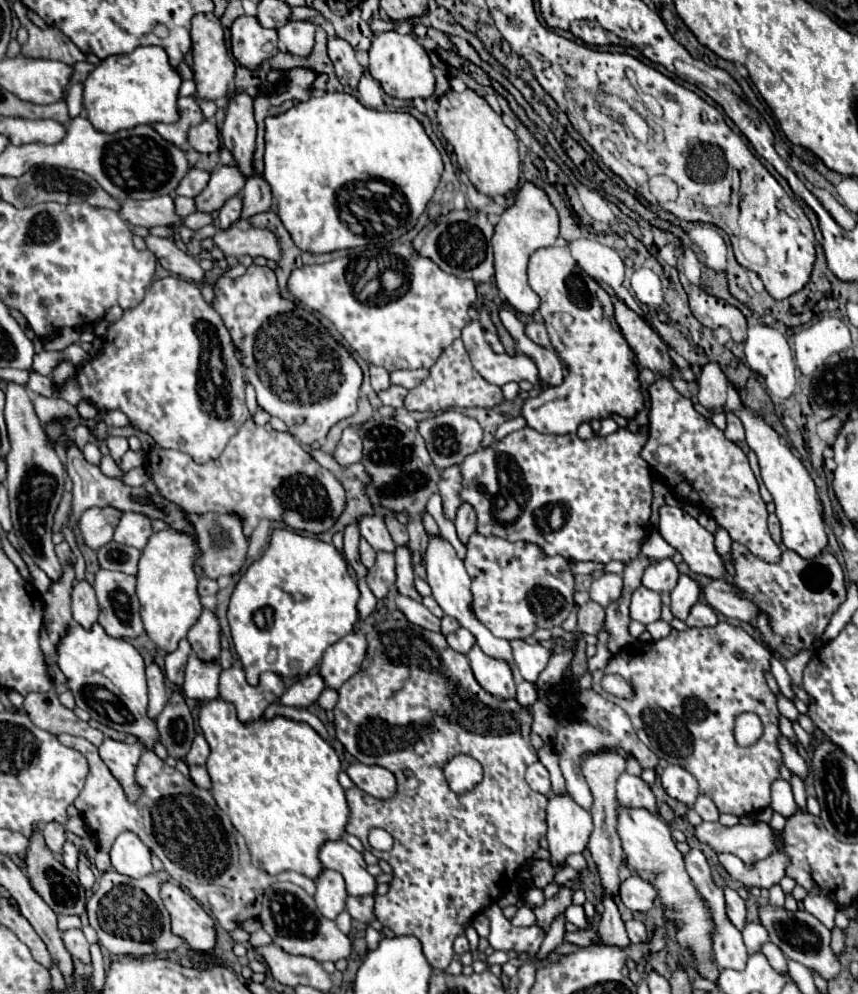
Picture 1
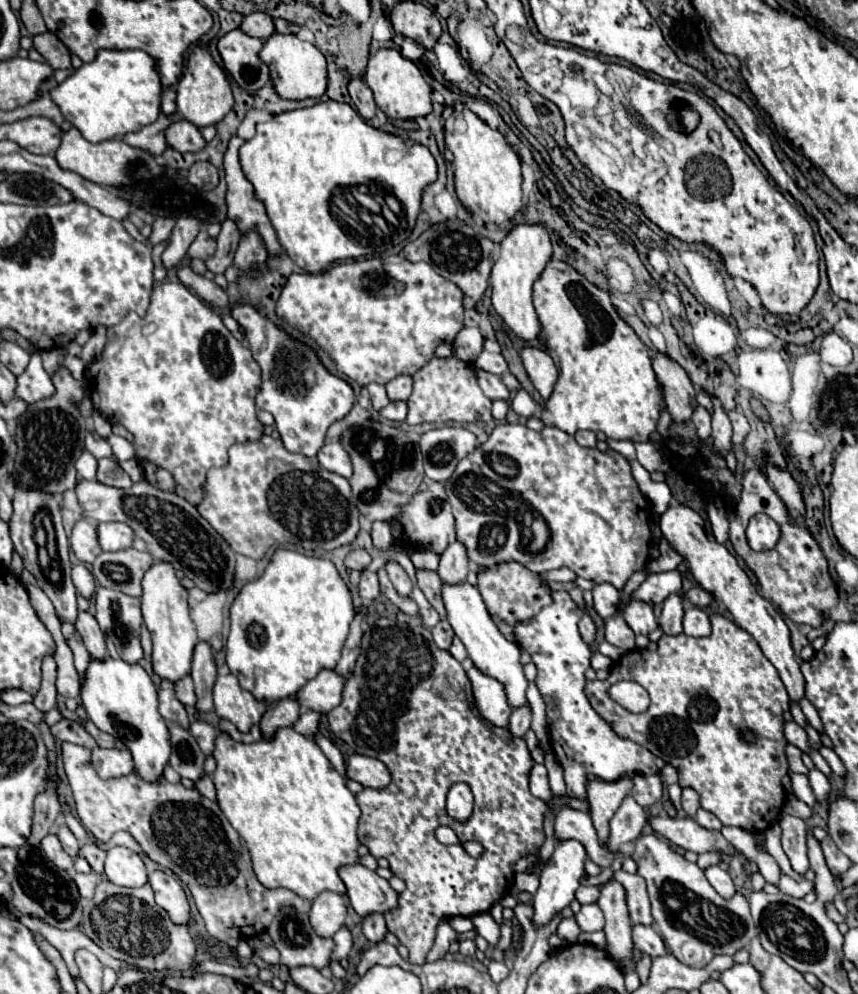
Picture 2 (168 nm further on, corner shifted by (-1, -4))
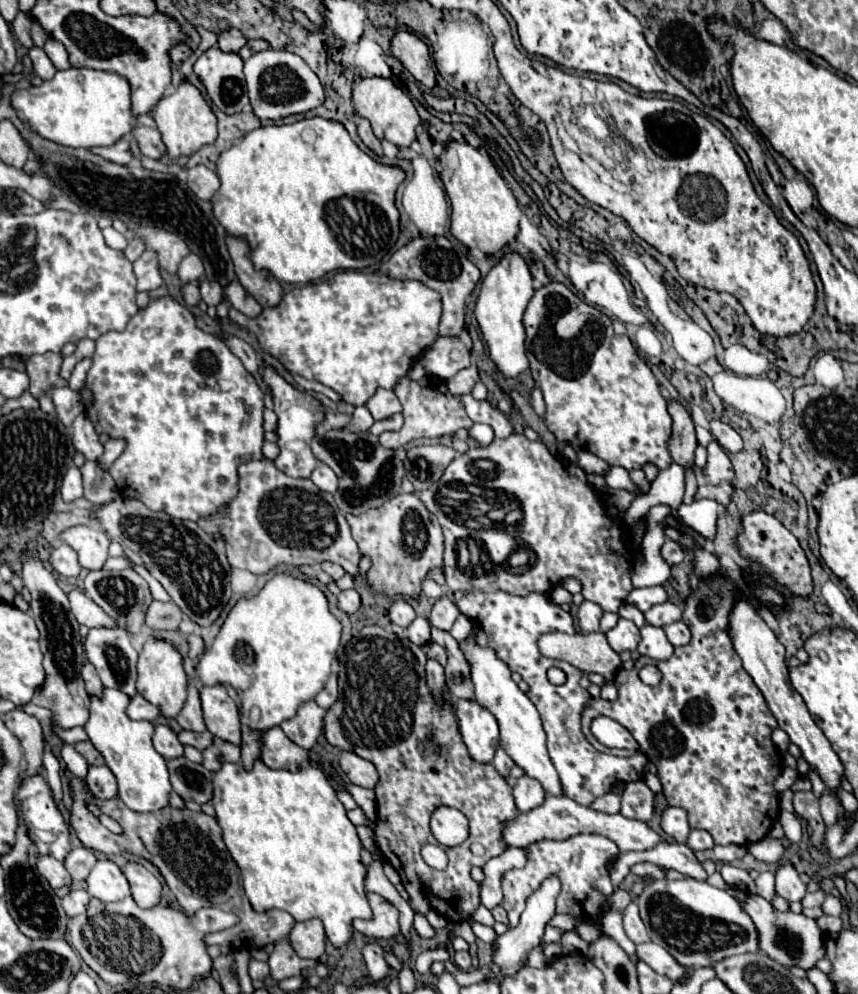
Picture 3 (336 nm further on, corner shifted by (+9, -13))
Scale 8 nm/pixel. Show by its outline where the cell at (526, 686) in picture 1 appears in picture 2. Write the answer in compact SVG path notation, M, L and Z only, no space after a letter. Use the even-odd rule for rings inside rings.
M520 707L520 711L512 711L512 717L510 717L510 733L514 737L522 739L526 735L526 731L530 729L530 719L532 719L530 707Z

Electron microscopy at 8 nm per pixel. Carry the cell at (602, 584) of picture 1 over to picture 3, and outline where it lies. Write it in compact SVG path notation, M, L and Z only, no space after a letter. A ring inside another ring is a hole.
M584 600L580 604L580 610L578 610L578 624L580 624L580 630L582 632L598 632L600 630L600 618L602 618L604 610L598 608L598 604L590 602L590 600Z

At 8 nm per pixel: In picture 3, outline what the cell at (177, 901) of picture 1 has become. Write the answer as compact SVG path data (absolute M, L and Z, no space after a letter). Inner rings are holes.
M126 864L124 868L124 874L130 882L130 890L132 890L132 896L136 900L136 904L140 908L152 908L152 906L158 906L162 902L162 884L160 880L150 872L146 870L142 864Z

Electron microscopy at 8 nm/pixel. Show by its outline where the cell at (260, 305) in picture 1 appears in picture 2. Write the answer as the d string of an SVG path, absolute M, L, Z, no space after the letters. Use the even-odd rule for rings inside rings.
M238 303L232 309L232 317L246 329L250 351L262 369L262 387L256 405L274 415L274 425L290 453L316 457L330 423L346 417L352 409L356 401L352 387L344 379L330 375L312 349L280 331L254 307Z

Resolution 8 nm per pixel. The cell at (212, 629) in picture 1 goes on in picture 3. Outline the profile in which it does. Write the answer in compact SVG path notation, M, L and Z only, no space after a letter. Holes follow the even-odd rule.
M188 684L188 698L186 704L182 706L182 710L176 716L178 724L184 730L192 730L192 732L204 732L206 724L202 720L202 706L200 706L200 692L194 684Z

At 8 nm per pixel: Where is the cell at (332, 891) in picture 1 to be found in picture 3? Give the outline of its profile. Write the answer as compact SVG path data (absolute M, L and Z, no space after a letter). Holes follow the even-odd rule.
M322 920L298 922L290 932L290 942L298 956L318 960L326 948L326 932L322 928Z

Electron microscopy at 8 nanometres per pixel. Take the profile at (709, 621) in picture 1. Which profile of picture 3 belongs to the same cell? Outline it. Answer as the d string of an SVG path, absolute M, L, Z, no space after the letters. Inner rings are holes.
M682 620L664 626L664 632L666 632L668 640L670 640L674 646L684 646L684 644L690 642L690 628L688 628Z

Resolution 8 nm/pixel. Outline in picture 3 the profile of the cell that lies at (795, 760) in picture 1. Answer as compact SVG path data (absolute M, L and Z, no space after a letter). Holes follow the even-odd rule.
M782 810L782 812L780 812L780 824L782 824L782 828L784 828L786 838L788 838L792 844L800 840L800 836L802 836L802 826L800 826L800 820L798 820L798 816L796 816L794 812Z

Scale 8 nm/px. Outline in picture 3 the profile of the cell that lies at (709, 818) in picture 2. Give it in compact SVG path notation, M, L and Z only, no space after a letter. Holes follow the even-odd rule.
M690 830L690 836L688 836L688 842L686 842L692 850L704 850L704 848L712 848L714 846L714 840L712 836L706 832L706 830Z

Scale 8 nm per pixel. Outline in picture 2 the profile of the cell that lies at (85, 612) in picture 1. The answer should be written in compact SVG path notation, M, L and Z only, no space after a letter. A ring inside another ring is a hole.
M80 611L78 621L76 621L76 629L84 641L84 647L88 649L88 653L92 655L92 659L104 659L106 657L106 643L104 643L104 635L94 619L94 615L88 611Z

